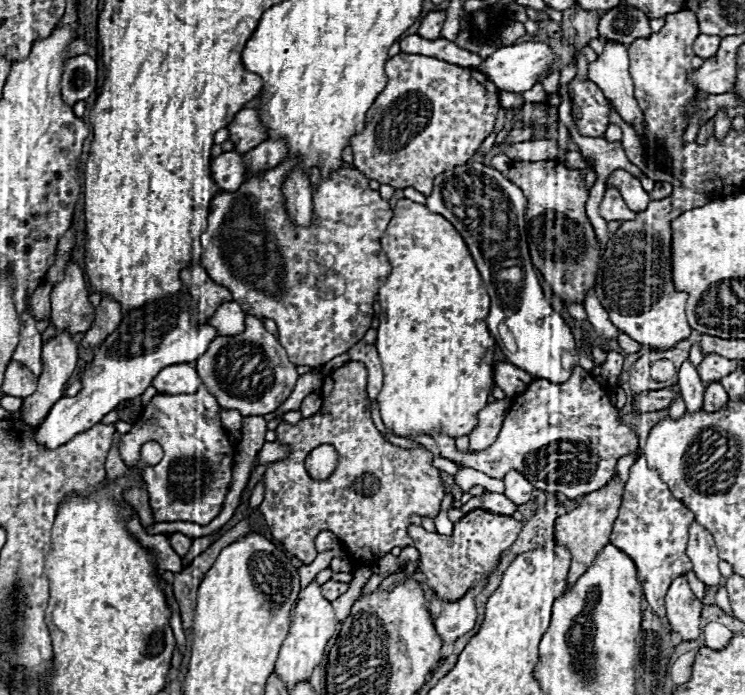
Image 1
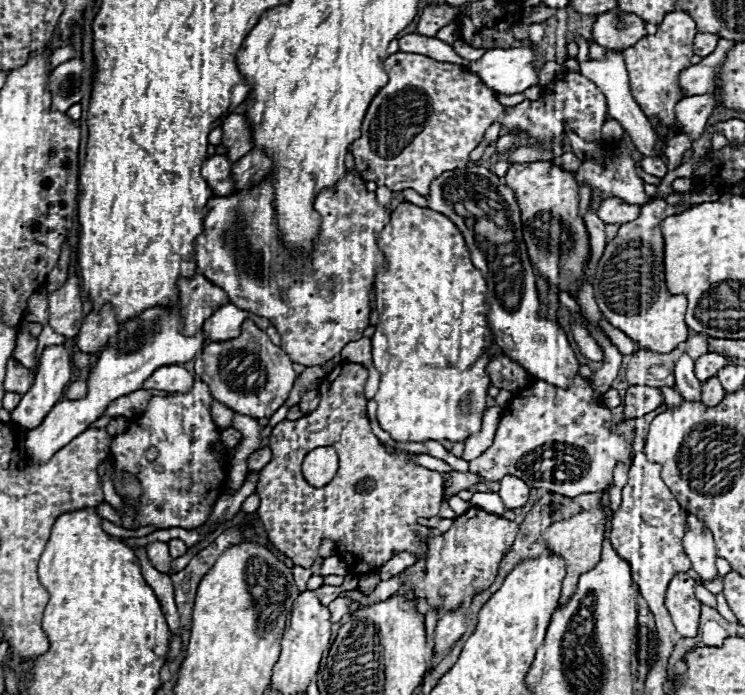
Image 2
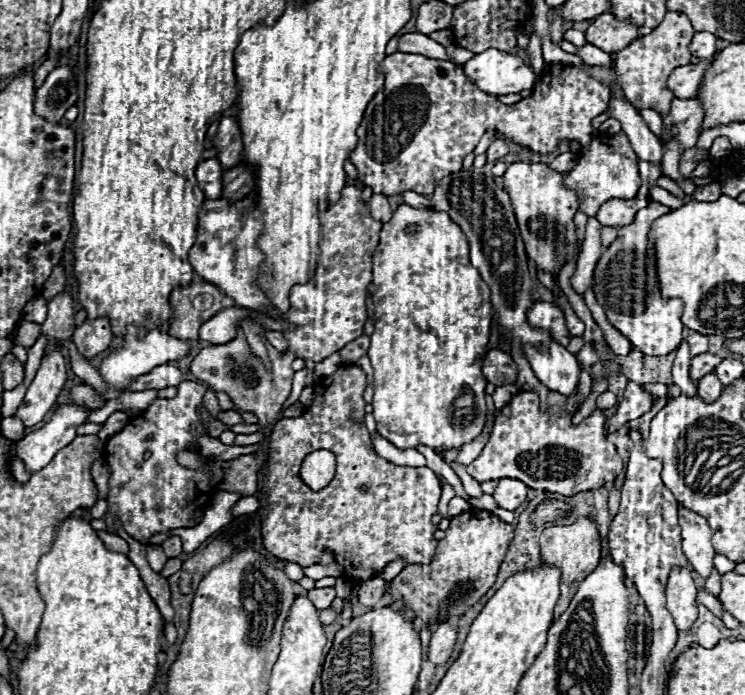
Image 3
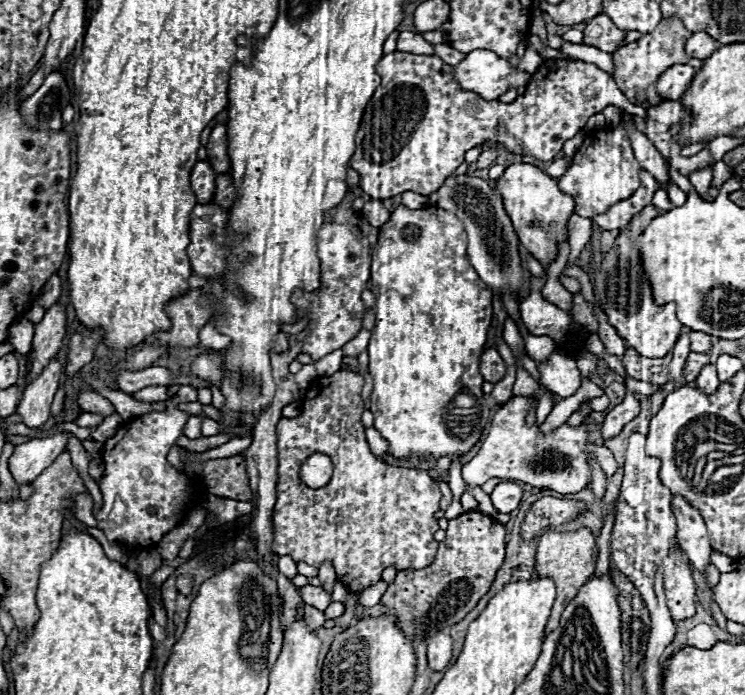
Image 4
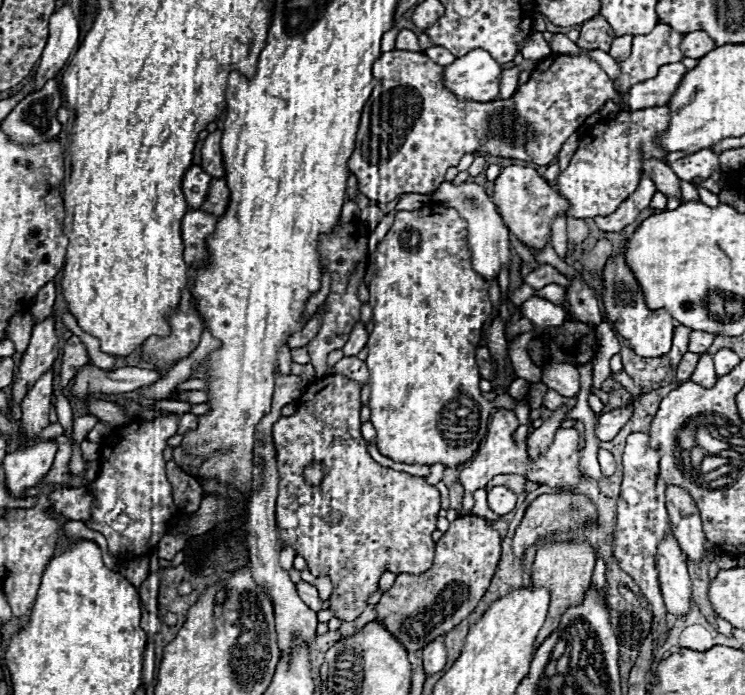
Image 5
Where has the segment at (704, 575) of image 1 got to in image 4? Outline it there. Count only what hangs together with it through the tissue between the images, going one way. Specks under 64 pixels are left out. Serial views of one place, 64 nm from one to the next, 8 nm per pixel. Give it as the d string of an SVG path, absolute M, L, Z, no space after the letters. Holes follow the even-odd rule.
M672 494L672 512L676 518L676 540L682 552L686 554L692 568L704 572L704 568L710 564L710 540L706 532L706 524L700 516L700 512L686 502L686 498Z

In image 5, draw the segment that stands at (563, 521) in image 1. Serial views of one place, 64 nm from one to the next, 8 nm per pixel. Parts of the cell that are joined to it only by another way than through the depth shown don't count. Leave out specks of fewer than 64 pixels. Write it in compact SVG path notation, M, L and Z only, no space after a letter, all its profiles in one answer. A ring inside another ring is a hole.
M544 542L540 546L534 566L532 566L532 588L548 588L550 608L548 608L544 626L536 634L534 648L538 648L542 644L542 640L546 640L546 636L550 636L550 632L554 632L558 628L562 612L566 612L566 608L572 608L574 604L582 602L582 596L590 588L594 562L596 562L596 556L594 556L590 542L560 542L560 544Z

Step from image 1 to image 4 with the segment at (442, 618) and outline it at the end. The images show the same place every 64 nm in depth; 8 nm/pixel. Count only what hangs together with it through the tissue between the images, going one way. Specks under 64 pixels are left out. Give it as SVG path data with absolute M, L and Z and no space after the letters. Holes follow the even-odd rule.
M438 632L428 640L428 666L434 672L440 672L446 668L446 664L450 662L452 656L452 638L446 632Z

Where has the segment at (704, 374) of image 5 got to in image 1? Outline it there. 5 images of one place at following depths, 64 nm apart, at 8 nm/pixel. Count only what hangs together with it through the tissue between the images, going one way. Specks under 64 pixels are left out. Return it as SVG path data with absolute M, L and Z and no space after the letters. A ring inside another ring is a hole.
M710 382L706 386L706 392L704 392L704 410L714 412L714 410L722 408L726 402L728 402L728 394L722 388L722 384L720 382Z

